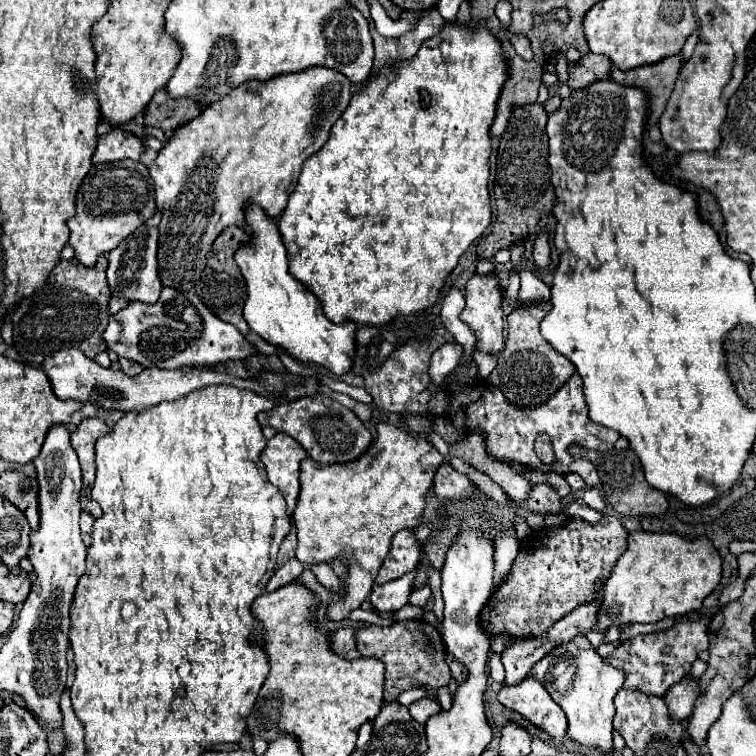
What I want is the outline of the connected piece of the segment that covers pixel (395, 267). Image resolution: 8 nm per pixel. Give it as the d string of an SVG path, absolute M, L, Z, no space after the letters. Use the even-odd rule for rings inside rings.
M445 23L443 31L423 47L419 47L419 53L411 61L399 63L395 71L387 69L381 71L367 89L361 89L353 93L349 107L343 111L343 115L335 121L331 127L331 135L321 151L311 155L307 163L303 163L303 171L299 177L299 183L295 185L295 191L291 193L287 207L283 209L283 215L279 217L277 225L283 237L283 243L287 243L289 251L289 273L299 279L305 287L309 287L323 303L325 315L333 323L347 323L353 321L359 327L367 325L381 325L391 323L397 315L415 315L419 311L425 311L433 307L439 299L439 293L445 285L445 279L455 269L459 257L469 249L469 245L483 235L483 231L491 223L491 203L489 203L489 191L487 191L487 179L489 179L489 153L491 153L491 141L489 141L489 127L495 117L495 105L501 91L501 85L507 79L507 63L503 61L499 41L485 29L479 27L477 31L469 31L467 27L455 27L455 23ZM425 87L431 95L429 107L421 107L419 103L419 89Z

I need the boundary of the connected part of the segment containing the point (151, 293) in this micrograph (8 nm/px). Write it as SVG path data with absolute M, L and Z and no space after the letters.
M137 227L133 235L123 239L115 251L109 253L109 269L107 269L107 283L113 297L125 297L127 301L143 301L155 303L161 293L161 279L157 271L157 241L159 229L157 227Z

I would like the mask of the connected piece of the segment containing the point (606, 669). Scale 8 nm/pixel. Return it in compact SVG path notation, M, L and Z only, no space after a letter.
M575 637L573 641L553 647L533 669L531 675L537 677L549 691L553 701L565 711L569 727L567 735L581 745L597 747L603 753L613 753L613 697L623 687L623 671L611 667L585 637Z

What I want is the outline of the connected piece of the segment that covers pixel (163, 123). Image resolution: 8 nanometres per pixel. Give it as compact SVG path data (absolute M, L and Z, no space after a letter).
M157 91L151 103L145 109L145 125L153 125L171 133L175 127L191 121L201 113L199 103L195 99L171 99L167 91Z

